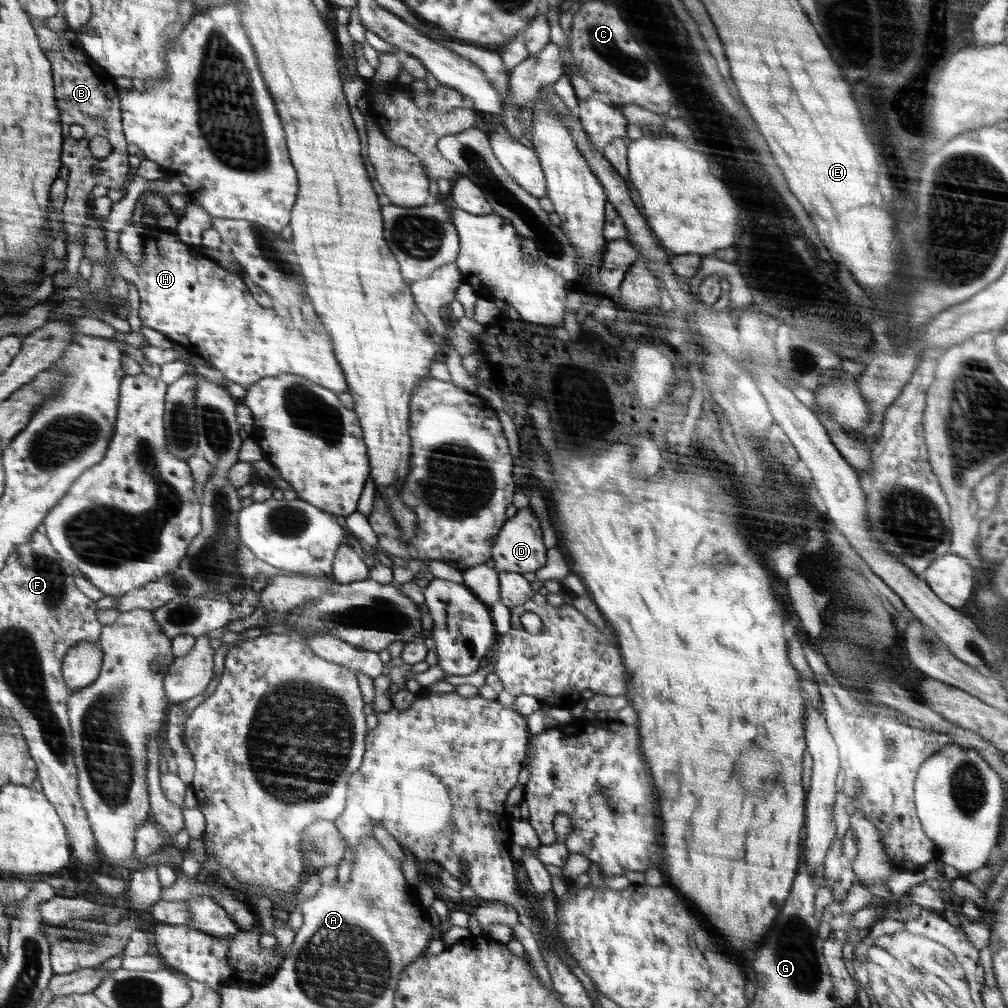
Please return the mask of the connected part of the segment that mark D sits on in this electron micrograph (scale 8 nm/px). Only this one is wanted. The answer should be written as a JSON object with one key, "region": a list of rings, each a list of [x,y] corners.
{"region":[[[530,508],[518,509],[516,514],[506,520],[493,546],[494,570],[522,573],[536,572],[547,561],[547,549],[544,547],[542,529]]]}

